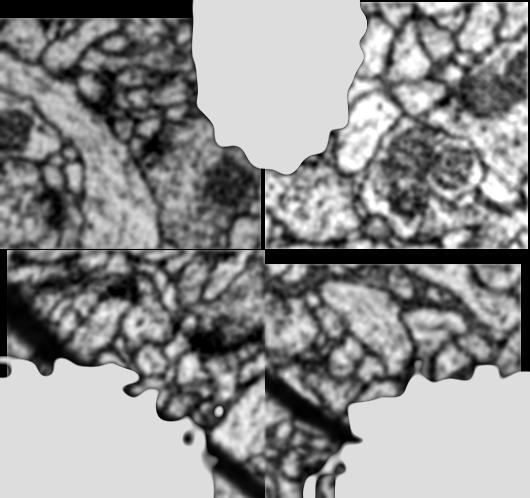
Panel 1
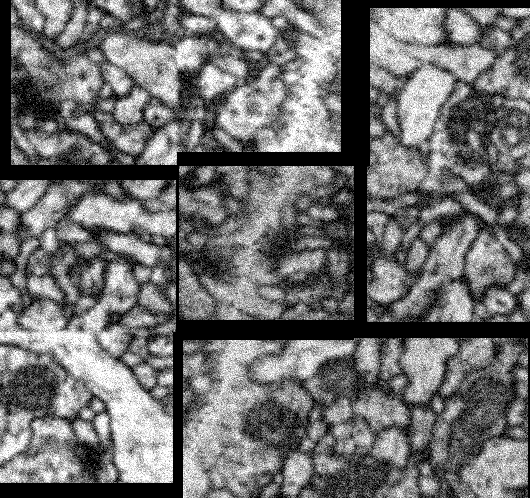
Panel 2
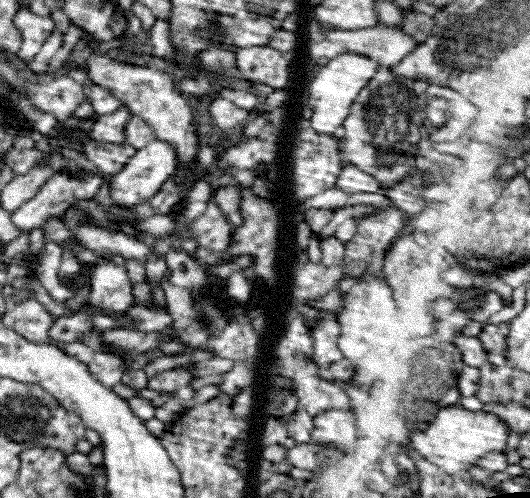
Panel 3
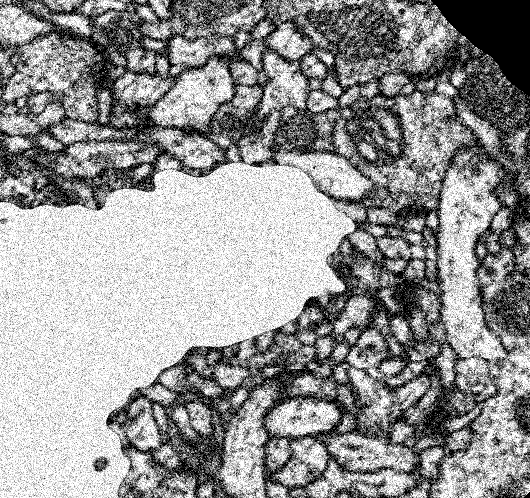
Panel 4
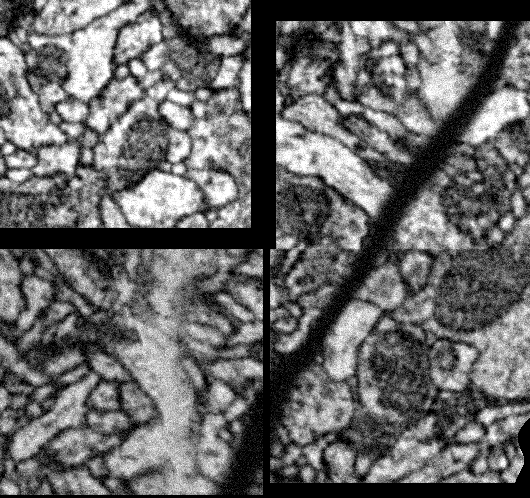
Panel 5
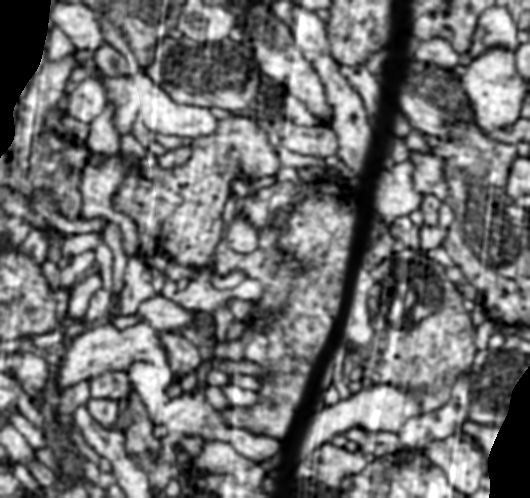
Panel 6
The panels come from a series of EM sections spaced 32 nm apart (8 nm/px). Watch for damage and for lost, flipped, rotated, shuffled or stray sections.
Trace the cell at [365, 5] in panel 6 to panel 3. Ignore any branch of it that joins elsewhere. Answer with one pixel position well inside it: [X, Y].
[485, 241]

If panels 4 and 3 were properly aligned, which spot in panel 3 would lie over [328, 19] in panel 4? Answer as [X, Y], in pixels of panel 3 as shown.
[320, 466]

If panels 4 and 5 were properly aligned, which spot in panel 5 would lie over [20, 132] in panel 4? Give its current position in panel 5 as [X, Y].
[491, 428]

